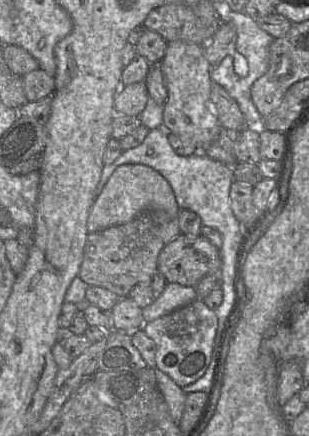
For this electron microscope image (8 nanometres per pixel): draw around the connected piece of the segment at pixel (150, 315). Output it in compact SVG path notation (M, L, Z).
M167 283L162 294L143 309L145 323L156 320L197 300L197 291L193 286Z

